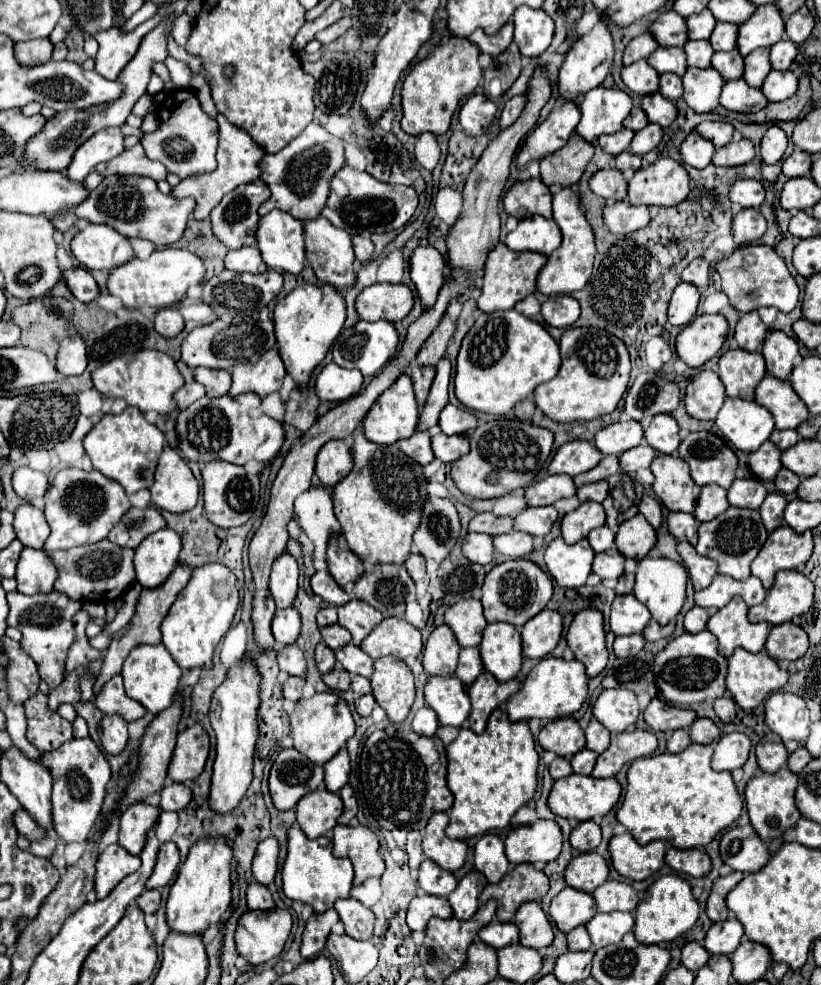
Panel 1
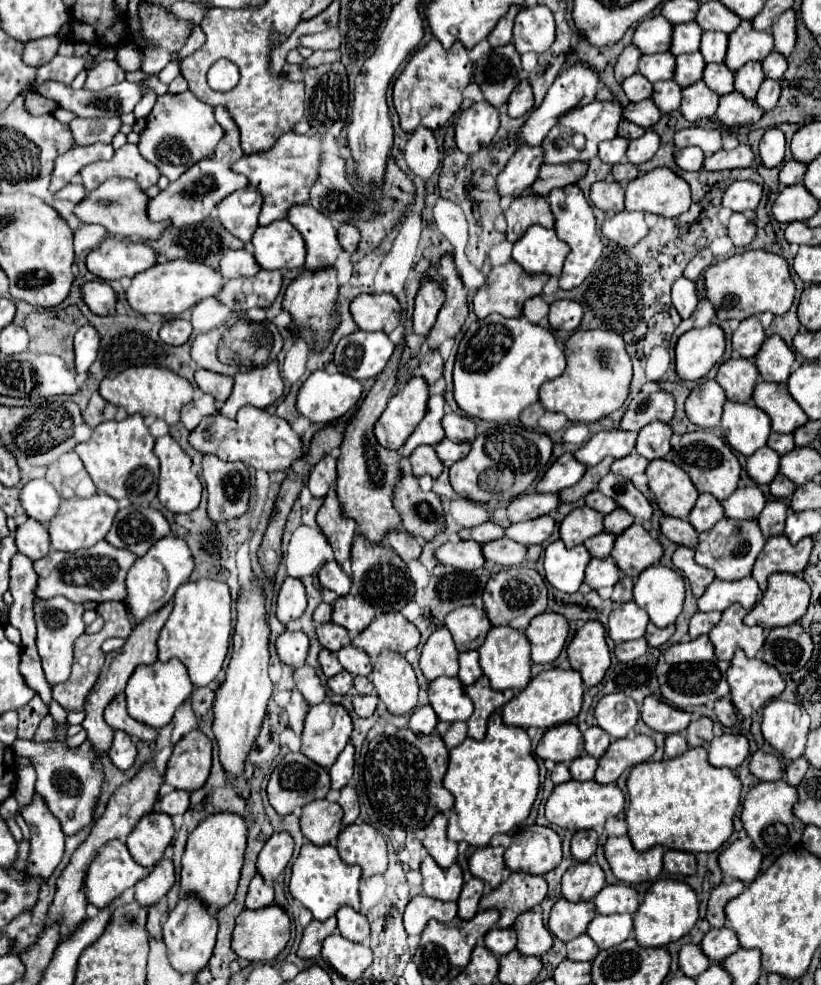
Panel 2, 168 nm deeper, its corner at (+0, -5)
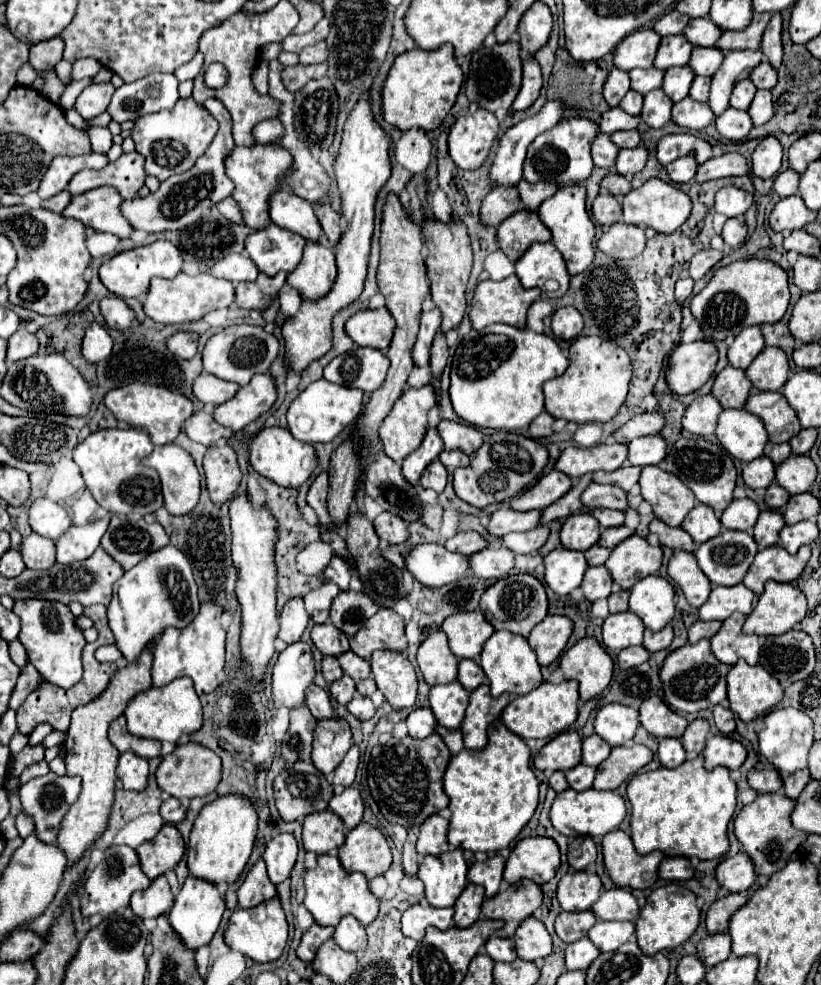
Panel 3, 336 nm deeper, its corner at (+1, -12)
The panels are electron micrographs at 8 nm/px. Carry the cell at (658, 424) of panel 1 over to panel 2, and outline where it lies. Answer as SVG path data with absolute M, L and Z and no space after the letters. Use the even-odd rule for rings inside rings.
M654 421L646 425L636 439L636 451L646 459L660 459L670 453L670 437L672 429L666 423Z

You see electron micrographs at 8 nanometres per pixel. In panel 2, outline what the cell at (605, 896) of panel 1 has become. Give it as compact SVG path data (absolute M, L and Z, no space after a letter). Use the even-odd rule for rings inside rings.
M604 885L594 899L596 911L602 915L612 913L636 913L638 893L628 885Z

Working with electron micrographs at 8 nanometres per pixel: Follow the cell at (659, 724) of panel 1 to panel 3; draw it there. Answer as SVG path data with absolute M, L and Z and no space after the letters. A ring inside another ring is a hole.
M649 698L639 708L639 720L645 730L657 738L681 738L687 720L675 714L661 698Z

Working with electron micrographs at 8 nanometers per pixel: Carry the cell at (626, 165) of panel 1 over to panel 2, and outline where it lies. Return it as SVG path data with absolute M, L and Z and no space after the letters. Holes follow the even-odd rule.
M620 163L612 167L612 177L614 181L618 181L620 185L626 185L628 181L632 181L638 175L638 167L632 163Z

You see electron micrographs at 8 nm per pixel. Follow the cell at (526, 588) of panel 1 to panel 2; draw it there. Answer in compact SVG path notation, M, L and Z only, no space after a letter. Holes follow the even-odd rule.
M518 565L496 573L486 583L482 599L484 599L484 611L492 625L510 625L514 629L526 629L532 617L546 611L548 595L546 595L546 583L540 577L540 573L528 565Z

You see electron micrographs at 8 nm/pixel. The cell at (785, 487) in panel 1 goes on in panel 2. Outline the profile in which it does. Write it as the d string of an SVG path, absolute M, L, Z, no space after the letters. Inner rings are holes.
M778 473L776 479L770 483L770 493L782 501L786 501L794 493L794 489L796 489L796 485L788 477L784 477L782 473Z

